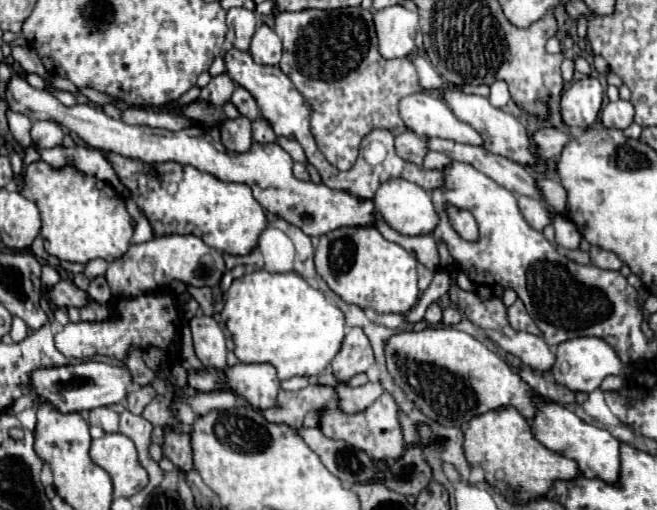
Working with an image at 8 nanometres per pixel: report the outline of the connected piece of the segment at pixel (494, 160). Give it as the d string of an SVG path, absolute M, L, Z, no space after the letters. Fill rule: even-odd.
M427 138L427 148L447 154L451 160L467 162L467 164L475 166L477 170L481 170L483 174L493 178L497 184L505 186L507 190L511 190L515 194L523 194L523 196L541 200L541 194L535 186L535 178L521 164L515 164L513 160L495 156L479 146L459 144L459 142L443 140L443 138Z

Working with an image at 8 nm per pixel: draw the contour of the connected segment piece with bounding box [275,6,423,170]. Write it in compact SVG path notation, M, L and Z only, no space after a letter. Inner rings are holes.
M345 8L345 10L301 10L301 12L277 12L275 14L275 32L283 40L283 58L281 70L291 78L307 106L311 108L311 134L319 144L319 150L339 170L353 168L359 152L361 140L373 130L383 128L393 136L399 136L407 130L399 116L399 100L423 92L419 86L419 76L415 66L407 58L385 60L377 50L377 36L373 28L373 14L363 8Z

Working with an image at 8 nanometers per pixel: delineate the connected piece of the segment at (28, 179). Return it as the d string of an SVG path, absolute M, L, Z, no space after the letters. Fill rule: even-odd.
M45 162L25 166L23 182L21 194L33 200L41 210L41 236L47 254L59 260L87 264L93 258L117 260L127 252L133 226L129 224L129 214L121 196L109 184L79 174L69 166L55 170Z

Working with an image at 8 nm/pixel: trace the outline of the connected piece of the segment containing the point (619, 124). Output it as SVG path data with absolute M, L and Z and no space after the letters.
M617 100L617 102L609 102L603 112L601 112L601 122L607 128L619 128L625 130L631 122L633 122L633 106L625 100Z

